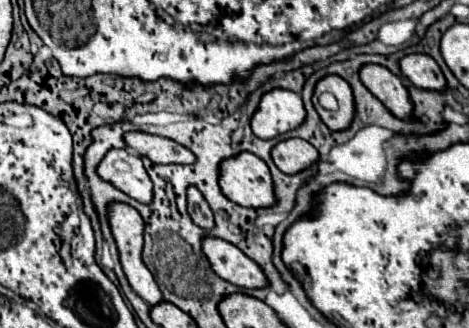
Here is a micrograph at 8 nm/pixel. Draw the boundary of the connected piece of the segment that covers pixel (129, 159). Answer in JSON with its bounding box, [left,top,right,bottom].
[96,148,152,202]

